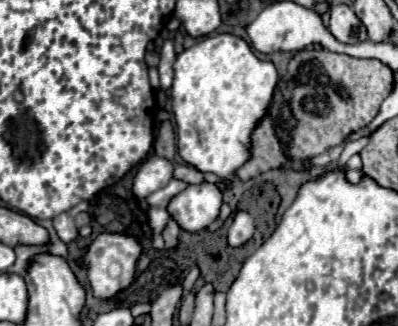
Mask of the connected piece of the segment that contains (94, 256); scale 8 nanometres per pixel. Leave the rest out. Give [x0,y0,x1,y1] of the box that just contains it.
[76,232,142,300]

